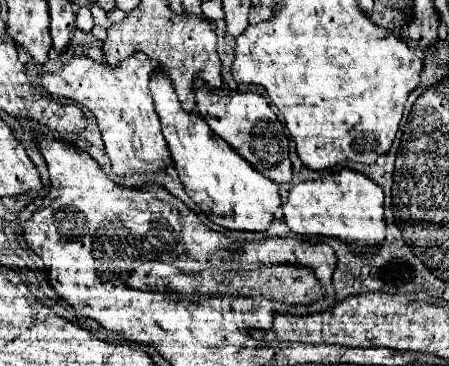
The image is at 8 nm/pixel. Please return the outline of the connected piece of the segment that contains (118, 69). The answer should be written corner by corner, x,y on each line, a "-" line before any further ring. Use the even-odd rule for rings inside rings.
134,52
130,58
122,60
120,66
110,66
90,56
76,56
60,70
38,74
38,80
52,98
76,100
96,116
104,150
112,162
112,172
126,176
134,172
156,172
170,164
170,154
148,88
152,70
154,64
144,52

